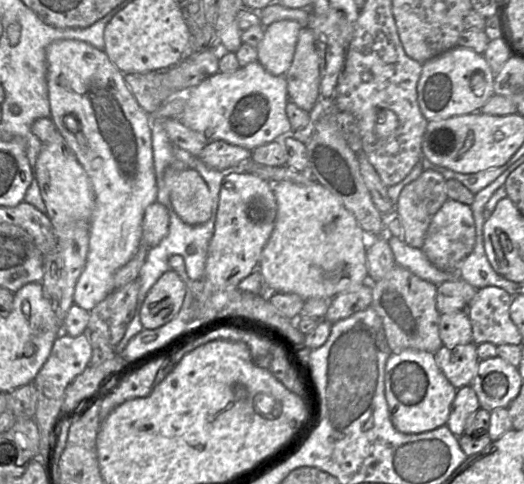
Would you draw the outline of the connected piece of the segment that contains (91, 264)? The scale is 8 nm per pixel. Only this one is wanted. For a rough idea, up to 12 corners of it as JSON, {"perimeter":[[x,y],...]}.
{"perimeter":[[46,48],[50,118],[94,192],[91,311],[157,199],[150,116],[104,50]]}

